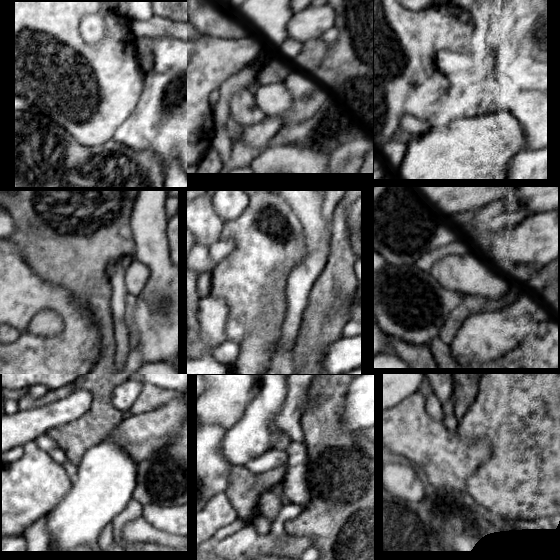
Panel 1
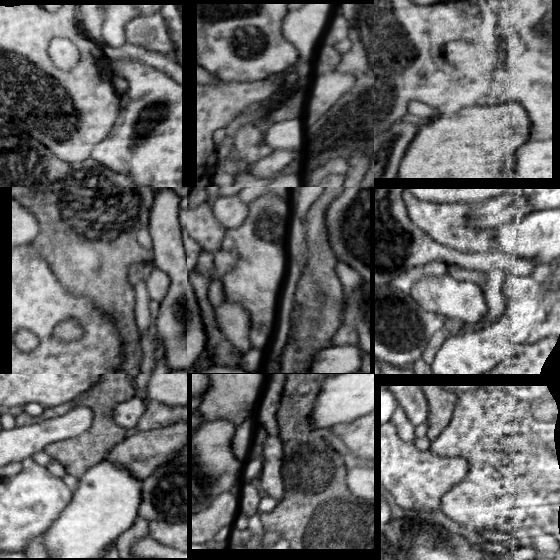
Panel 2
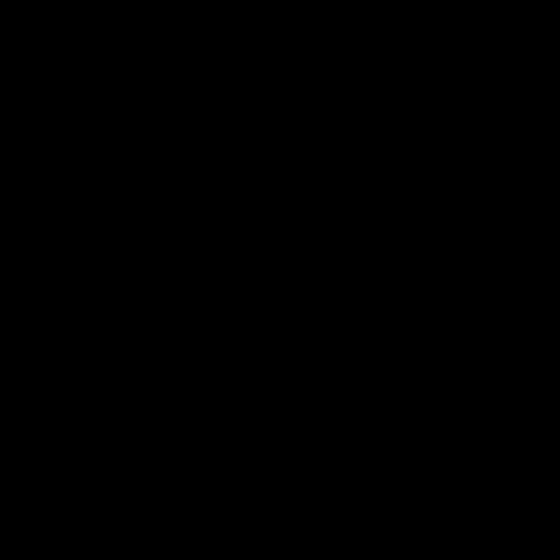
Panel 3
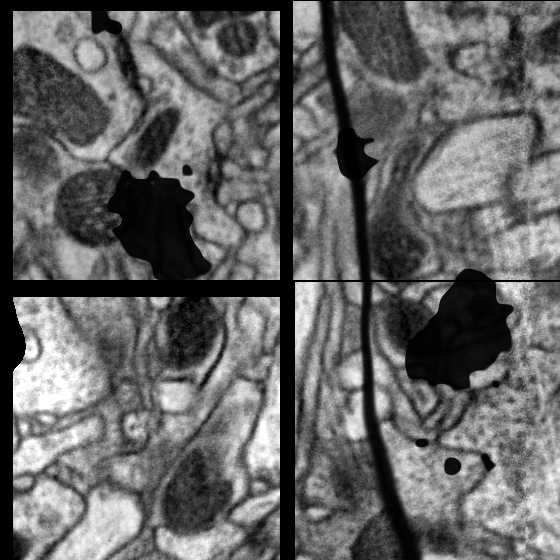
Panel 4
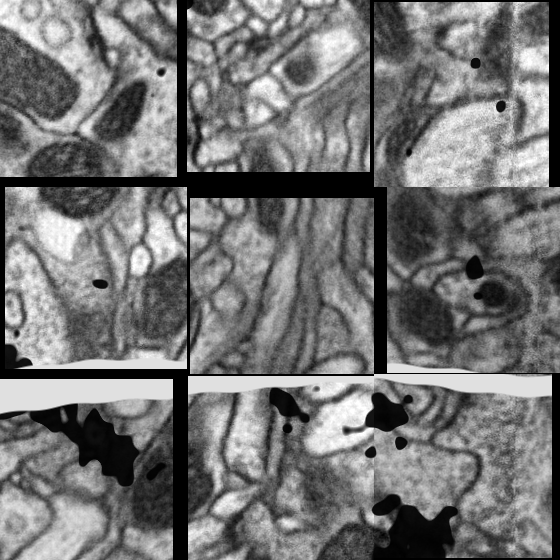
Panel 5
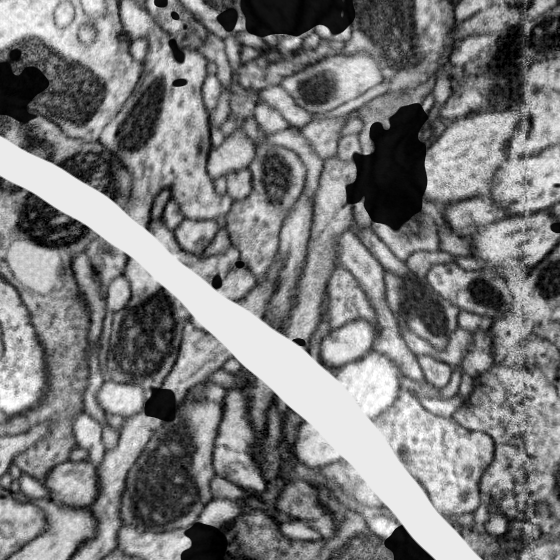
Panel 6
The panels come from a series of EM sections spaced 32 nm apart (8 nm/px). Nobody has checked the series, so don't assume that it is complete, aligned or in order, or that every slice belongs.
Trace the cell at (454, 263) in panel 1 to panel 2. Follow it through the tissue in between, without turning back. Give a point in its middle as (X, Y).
(449, 298)

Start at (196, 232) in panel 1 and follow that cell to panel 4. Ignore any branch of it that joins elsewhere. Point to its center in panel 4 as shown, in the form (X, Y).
(171, 151)

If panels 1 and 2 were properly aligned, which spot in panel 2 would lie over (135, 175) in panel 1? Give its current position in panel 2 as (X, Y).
(129, 187)

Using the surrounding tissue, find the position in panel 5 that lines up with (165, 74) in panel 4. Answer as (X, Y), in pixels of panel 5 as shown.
(131, 45)

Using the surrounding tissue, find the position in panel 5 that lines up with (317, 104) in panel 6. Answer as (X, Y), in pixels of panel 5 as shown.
(302, 84)

